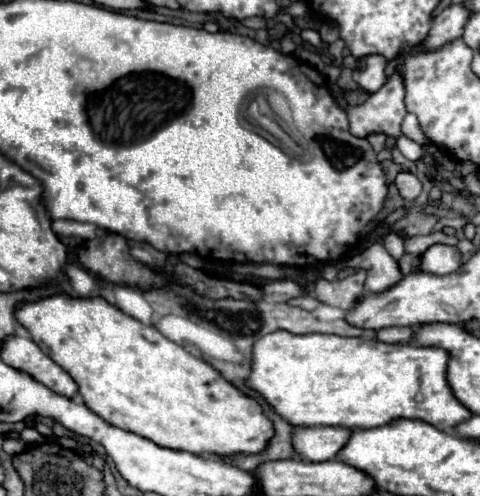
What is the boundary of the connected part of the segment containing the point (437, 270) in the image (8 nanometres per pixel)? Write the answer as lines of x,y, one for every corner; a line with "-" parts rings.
432,244
422,256
420,256
420,272
444,276
452,274
462,266
460,262
460,250
450,244

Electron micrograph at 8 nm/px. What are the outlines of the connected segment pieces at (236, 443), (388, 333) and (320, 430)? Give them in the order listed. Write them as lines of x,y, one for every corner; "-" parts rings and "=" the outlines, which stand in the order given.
54,294
38,302
20,304
14,316
30,332
32,340
74,378
84,404
110,424
132,428
132,432
140,432
140,436
148,436
148,440
156,440
156,444
164,444
166,448
184,448
186,452
212,456
260,452
264,440
270,440
274,434
272,422
262,414
256,400
240,394
208,362
188,354
180,344
164,338
154,326
144,326
100,296
74,298
=
382,328
376,332
378,342
384,344
400,344
400,342
408,342
412,336
412,328
=
294,426
292,428
292,446
300,460
310,462
326,462
336,458
336,452
348,440
346,428
332,428
332,426

